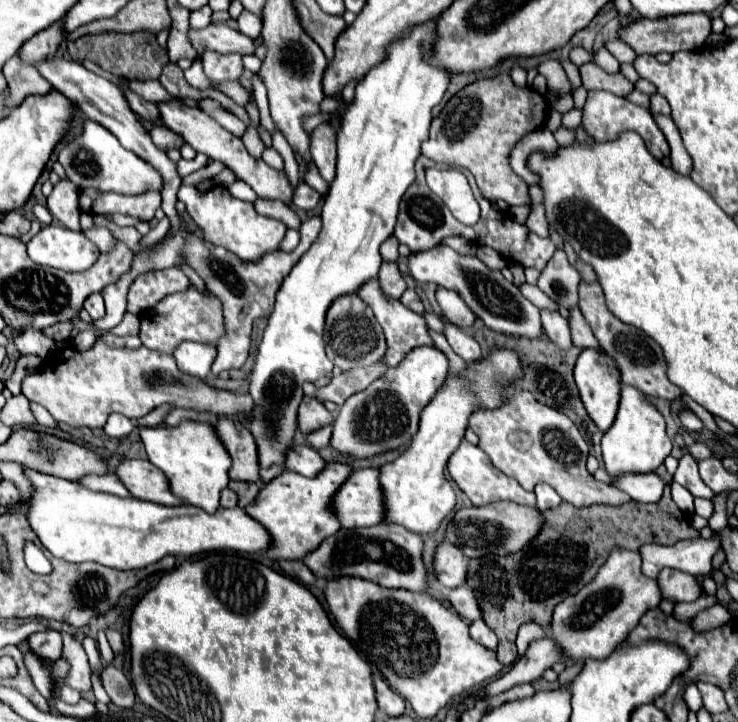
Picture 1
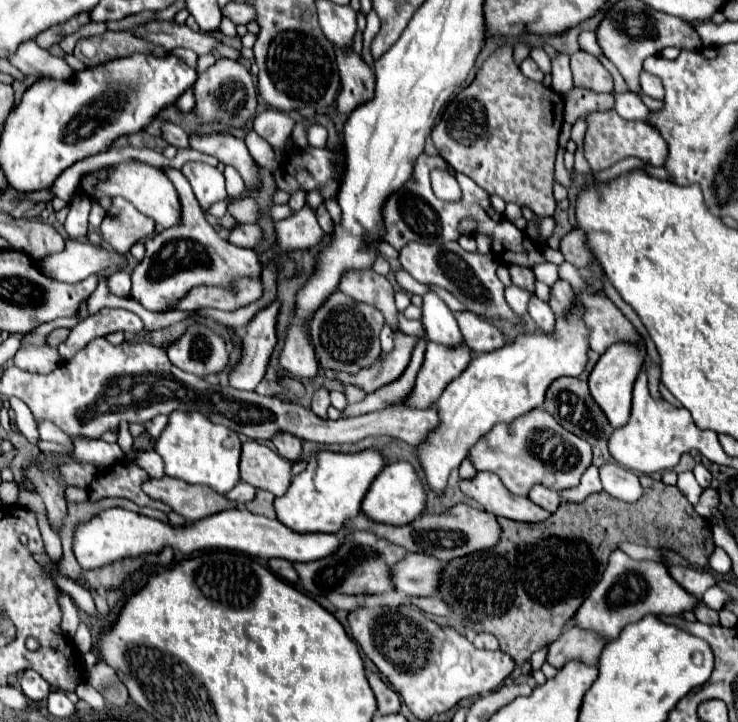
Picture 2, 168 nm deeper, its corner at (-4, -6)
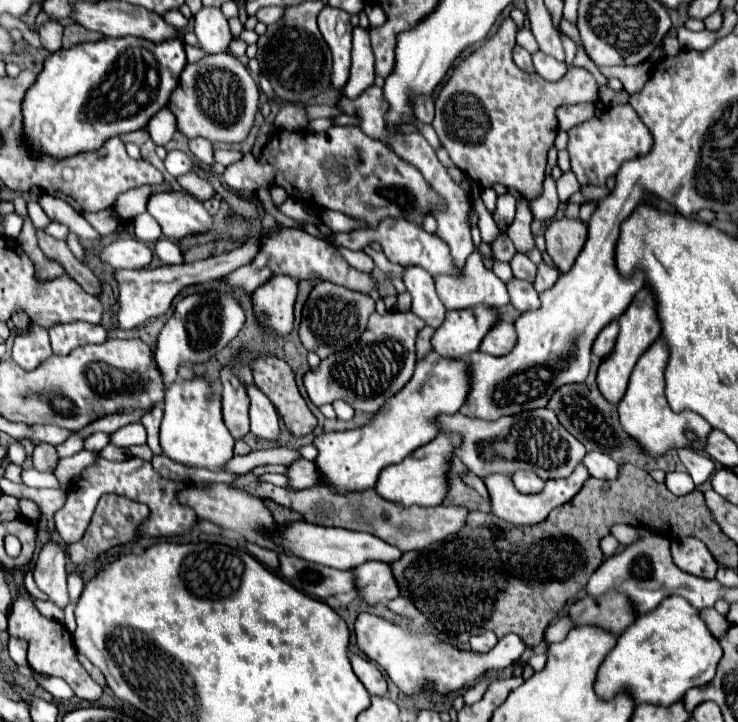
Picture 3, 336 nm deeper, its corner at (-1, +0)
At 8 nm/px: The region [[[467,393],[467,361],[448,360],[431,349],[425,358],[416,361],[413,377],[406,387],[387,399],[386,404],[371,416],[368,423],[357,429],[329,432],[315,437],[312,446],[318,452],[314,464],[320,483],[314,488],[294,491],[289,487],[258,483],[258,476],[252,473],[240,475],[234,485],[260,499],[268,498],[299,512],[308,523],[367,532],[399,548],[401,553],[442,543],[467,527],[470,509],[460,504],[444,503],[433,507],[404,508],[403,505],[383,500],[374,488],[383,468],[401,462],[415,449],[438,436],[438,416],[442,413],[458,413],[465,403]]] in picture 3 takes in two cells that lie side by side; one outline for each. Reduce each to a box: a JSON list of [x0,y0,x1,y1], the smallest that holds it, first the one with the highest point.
[[312,349,469,493],[234,473,470,553]]

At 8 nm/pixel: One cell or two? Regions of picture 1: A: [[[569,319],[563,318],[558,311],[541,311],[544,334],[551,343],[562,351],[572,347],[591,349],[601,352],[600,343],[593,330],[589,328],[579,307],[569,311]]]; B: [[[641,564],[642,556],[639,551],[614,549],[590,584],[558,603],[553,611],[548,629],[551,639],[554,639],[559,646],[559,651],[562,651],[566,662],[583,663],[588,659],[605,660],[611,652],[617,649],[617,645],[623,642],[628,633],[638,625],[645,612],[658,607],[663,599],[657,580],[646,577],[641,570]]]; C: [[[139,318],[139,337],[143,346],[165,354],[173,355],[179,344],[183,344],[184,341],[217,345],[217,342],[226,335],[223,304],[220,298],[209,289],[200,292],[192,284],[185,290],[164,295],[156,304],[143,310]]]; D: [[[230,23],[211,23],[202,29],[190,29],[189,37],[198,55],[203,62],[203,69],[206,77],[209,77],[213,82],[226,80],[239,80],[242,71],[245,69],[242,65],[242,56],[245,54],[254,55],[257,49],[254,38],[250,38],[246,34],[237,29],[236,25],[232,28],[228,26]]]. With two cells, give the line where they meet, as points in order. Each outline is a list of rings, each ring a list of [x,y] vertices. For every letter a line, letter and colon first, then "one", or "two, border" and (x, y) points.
A: two, border (569, 319), (570, 335), (574, 346)
B: one
C: one
D: two, border (242, 55), (237, 52), (221, 53), (215, 50), (206, 50), (200, 56)

